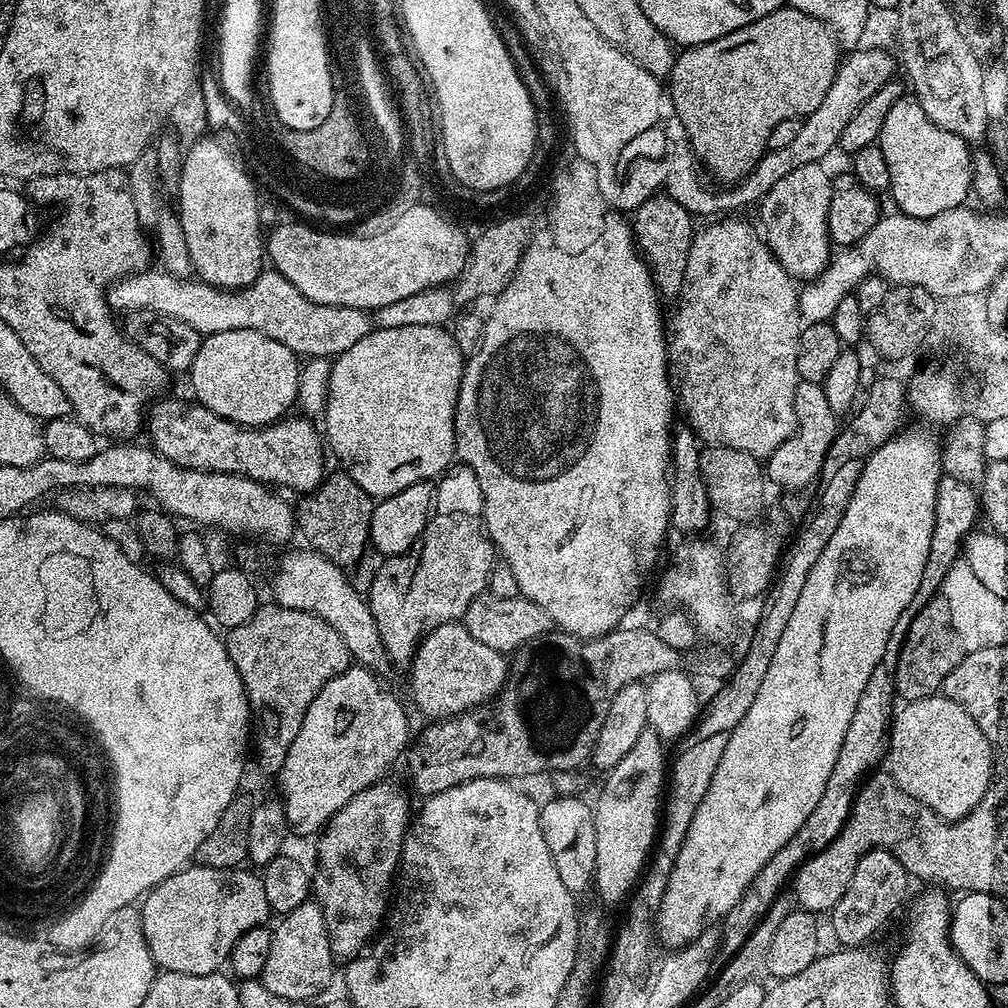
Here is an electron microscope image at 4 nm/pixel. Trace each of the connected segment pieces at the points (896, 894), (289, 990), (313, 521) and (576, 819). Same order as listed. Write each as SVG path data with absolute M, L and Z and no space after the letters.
M875 848L867 852L858 862L854 870L854 878L850 878L850 886L846 886L846 894L838 898L838 902L830 909L832 916L832 932L836 935L837 945L844 948L859 948L867 945L867 940L895 914L904 895L908 892L910 877L902 862L894 858L884 848Z
M309 902L298 906L298 910L287 913L284 920L272 932L272 945L269 948L269 956L262 967L262 983L271 994L281 998L311 1001L332 980L332 955L330 938L328 937L326 922L323 918L323 910L316 902Z
M343 470L325 475L323 482L303 497L300 506L295 509L298 532L304 535L309 549L322 554L339 568L351 570L364 556L372 535L372 510L374 498L352 481L352 477Z
M557 795L554 800L540 804L542 838L550 849L550 858L558 866L558 878L566 882L573 894L581 894L596 875L596 831L594 830L594 808L591 803L580 800L579 795Z

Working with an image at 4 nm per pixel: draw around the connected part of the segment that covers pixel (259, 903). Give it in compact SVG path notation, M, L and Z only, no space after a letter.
M185 866L173 876L167 876L161 884L157 884L143 897L138 908L142 930L146 934L150 954L163 971L195 976L215 972L228 955L230 957L233 955L241 936L252 928L269 923L268 916L273 915L273 910L270 902L266 902L266 890L262 886L260 876L257 873L243 872L244 870L240 866L235 868Z

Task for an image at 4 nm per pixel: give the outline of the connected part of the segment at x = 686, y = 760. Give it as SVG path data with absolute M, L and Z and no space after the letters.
M728 733L711 734L709 737L693 739L693 744L670 764L670 787L666 792L666 803L663 805L662 831L654 848L650 862L658 862L656 870L672 868L676 861L678 850L686 838L686 830L690 830L690 822L694 818L694 810L702 802L706 790L710 788L710 778L714 778L714 770L718 770L718 762L726 750Z

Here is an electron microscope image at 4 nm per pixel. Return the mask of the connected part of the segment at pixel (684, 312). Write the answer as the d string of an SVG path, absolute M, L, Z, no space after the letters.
M724 218L718 222L708 224L704 229L697 231L692 238L688 257L686 258L686 274L682 282L682 290L678 297L680 309L676 312L676 337L671 337L670 352L674 357L674 372L680 375L678 380L678 400L684 403L684 412L688 415L687 423L693 432L705 445L721 444L734 450L742 450L746 454L757 458L766 458L782 442L786 442L796 431L796 411L794 410L794 390L800 383L798 374L798 342L802 317L800 314L800 298L797 285L786 269L776 260L768 247L763 235L754 225L740 218Z

